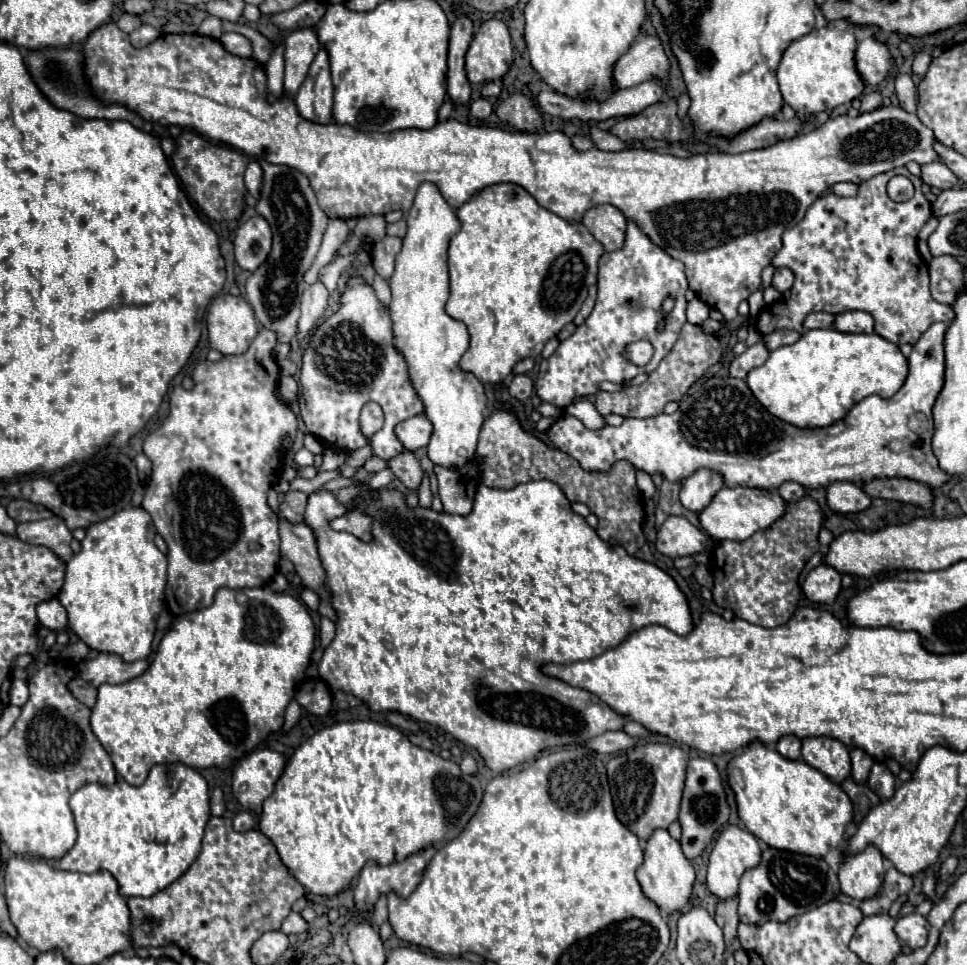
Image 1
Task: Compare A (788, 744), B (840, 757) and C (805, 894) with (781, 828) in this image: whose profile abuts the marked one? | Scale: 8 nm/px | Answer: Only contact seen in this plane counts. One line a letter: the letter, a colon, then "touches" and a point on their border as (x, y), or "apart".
A: touches (785, 757)
B: touches (820, 771)
C: touches (791, 851)

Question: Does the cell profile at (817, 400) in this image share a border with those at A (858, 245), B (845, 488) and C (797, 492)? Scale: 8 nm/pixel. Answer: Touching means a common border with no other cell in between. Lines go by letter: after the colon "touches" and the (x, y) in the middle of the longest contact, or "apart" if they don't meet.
A: touches (885, 338)
B: apart
C: apart

